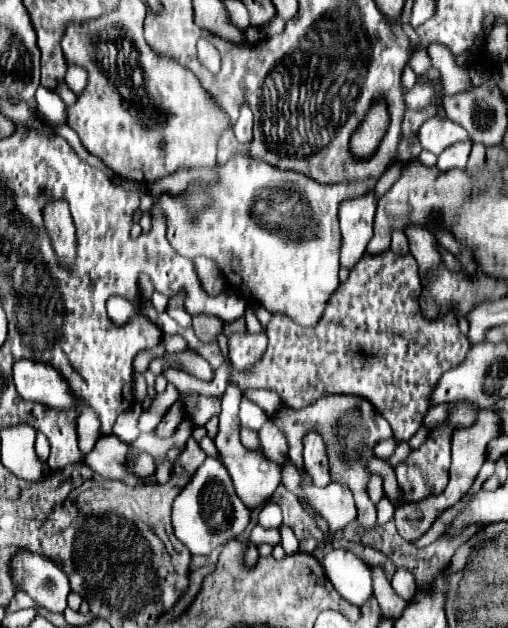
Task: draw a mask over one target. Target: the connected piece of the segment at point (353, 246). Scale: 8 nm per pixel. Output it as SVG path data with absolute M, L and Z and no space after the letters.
M364 194L358 200L346 200L340 206L340 230L342 230L342 246L340 246L340 264L344 268L352 268L366 252L366 246L372 238L372 222L376 212L374 194Z

